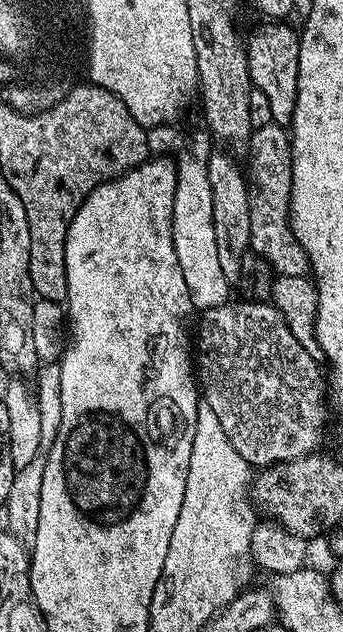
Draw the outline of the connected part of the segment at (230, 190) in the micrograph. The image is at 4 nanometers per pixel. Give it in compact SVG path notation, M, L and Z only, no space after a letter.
M212 151L207 159L209 186L213 186L213 234L217 245L217 259L229 282L238 281L241 274L241 258L251 251L249 238L249 187L248 177L239 170L239 164L230 151Z

